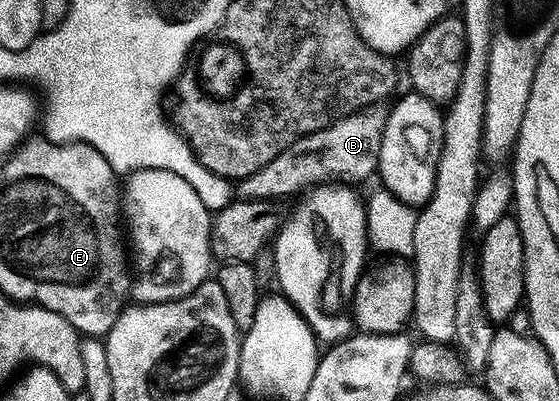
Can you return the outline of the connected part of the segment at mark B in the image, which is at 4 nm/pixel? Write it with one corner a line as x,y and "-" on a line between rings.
385,103
371,104
361,112
353,112
351,116
335,120
326,128
301,136
292,142
292,146
276,154
268,166
260,166
260,170
237,181
237,195
247,200
278,202
281,196
297,197
319,184
354,182
350,180
362,180
370,175
373,177
378,167
378,151
387,115

